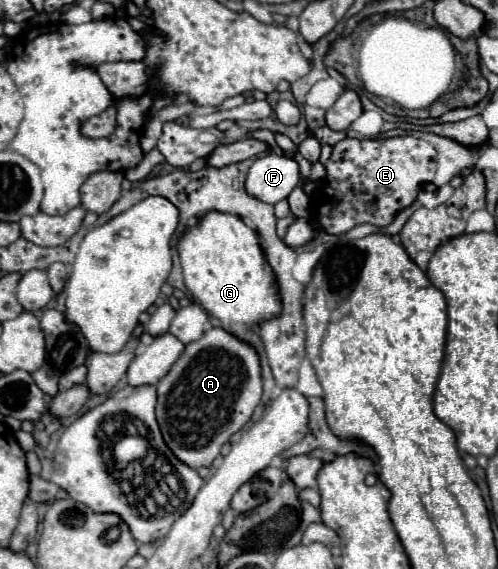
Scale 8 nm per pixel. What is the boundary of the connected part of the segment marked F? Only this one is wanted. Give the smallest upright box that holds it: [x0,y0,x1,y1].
[246,153,300,205]

